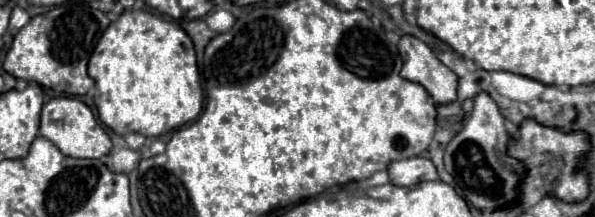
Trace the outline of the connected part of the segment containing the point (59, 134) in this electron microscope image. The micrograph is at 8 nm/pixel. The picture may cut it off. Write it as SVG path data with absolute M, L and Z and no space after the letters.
M56 97L42 107L40 135L52 141L64 155L78 159L100 159L112 149L112 141L104 127L96 121L92 109L72 97Z

